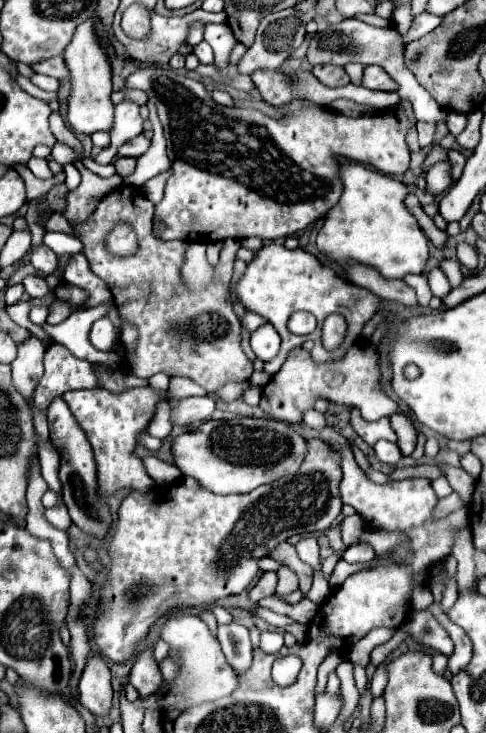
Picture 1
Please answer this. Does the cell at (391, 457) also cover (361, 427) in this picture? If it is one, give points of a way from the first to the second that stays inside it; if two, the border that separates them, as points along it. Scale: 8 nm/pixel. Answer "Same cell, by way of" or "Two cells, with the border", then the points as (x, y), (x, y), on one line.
Two cells, with the border (373, 447), (374, 444), (376, 444), (376, 442), (379, 442), (383, 439), (396, 443)

